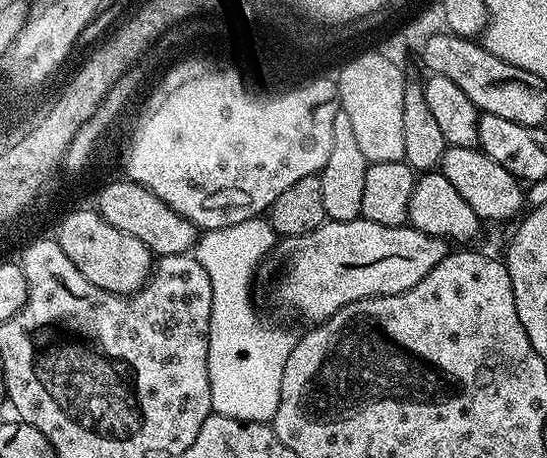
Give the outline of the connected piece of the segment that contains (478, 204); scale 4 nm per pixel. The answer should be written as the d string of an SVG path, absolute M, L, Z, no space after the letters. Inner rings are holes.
M450 145L443 152L439 171L486 223L505 222L513 217L516 219L522 213L521 205L525 202L525 194L521 191L522 183L514 174L507 172L503 164L495 164L495 160L481 153L480 149L473 146Z

